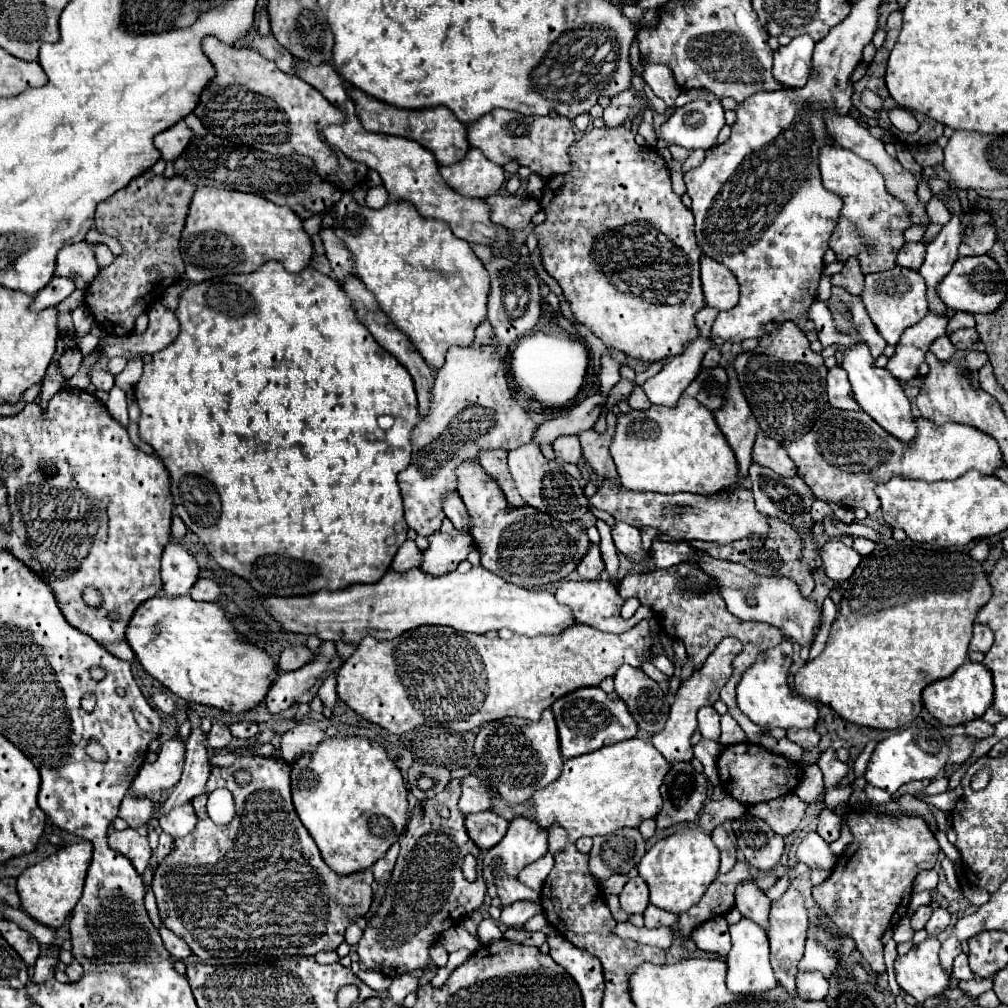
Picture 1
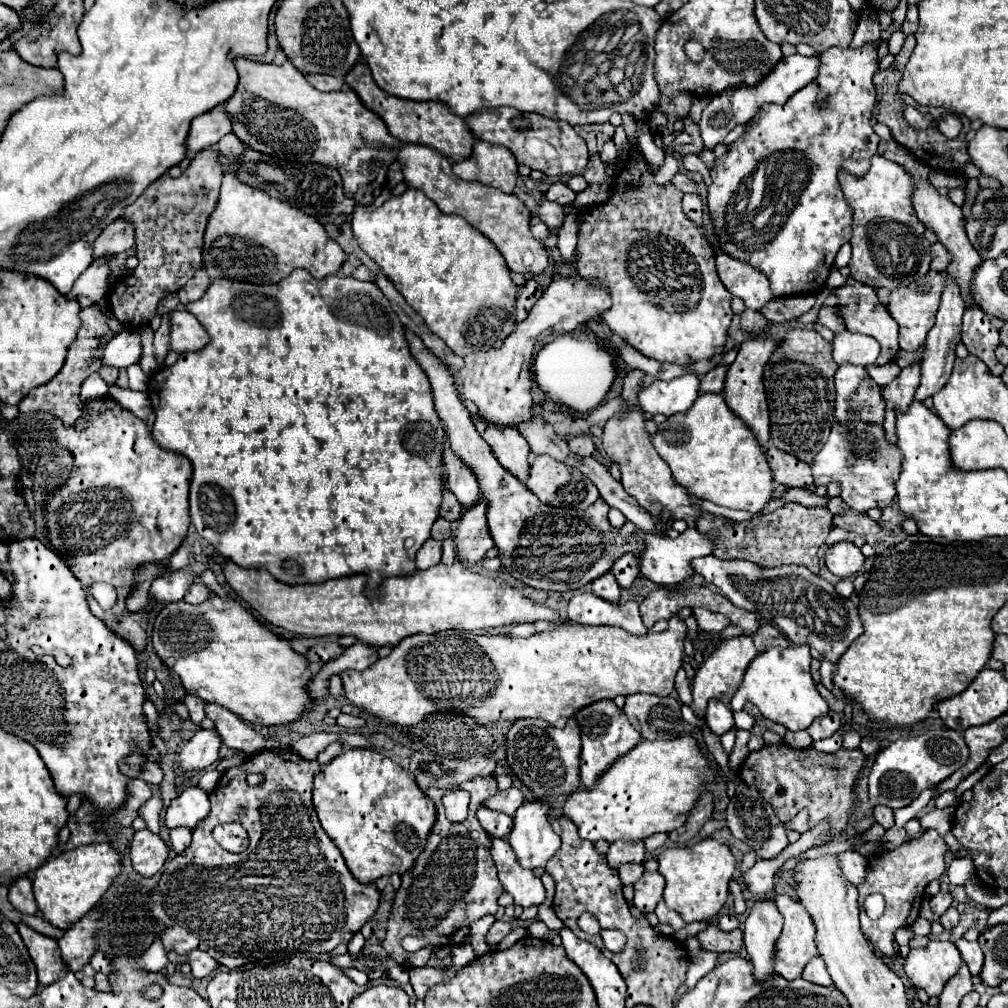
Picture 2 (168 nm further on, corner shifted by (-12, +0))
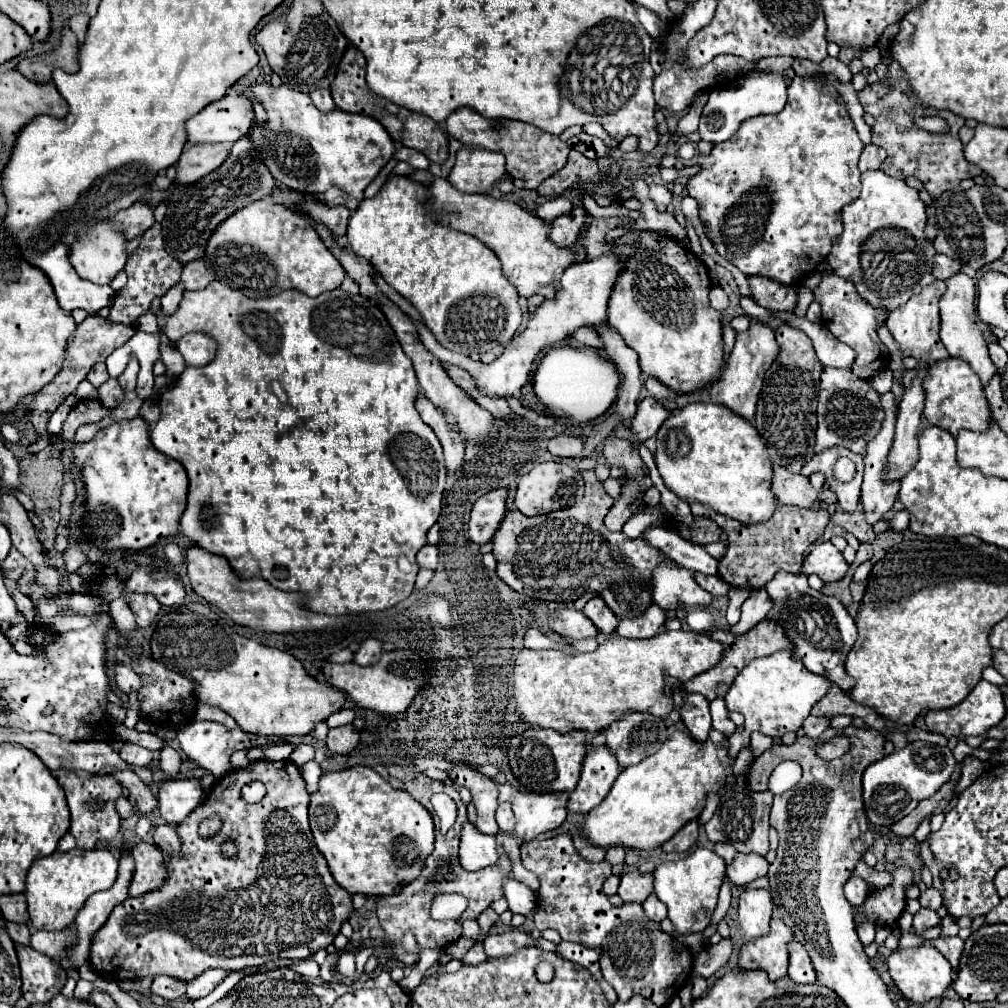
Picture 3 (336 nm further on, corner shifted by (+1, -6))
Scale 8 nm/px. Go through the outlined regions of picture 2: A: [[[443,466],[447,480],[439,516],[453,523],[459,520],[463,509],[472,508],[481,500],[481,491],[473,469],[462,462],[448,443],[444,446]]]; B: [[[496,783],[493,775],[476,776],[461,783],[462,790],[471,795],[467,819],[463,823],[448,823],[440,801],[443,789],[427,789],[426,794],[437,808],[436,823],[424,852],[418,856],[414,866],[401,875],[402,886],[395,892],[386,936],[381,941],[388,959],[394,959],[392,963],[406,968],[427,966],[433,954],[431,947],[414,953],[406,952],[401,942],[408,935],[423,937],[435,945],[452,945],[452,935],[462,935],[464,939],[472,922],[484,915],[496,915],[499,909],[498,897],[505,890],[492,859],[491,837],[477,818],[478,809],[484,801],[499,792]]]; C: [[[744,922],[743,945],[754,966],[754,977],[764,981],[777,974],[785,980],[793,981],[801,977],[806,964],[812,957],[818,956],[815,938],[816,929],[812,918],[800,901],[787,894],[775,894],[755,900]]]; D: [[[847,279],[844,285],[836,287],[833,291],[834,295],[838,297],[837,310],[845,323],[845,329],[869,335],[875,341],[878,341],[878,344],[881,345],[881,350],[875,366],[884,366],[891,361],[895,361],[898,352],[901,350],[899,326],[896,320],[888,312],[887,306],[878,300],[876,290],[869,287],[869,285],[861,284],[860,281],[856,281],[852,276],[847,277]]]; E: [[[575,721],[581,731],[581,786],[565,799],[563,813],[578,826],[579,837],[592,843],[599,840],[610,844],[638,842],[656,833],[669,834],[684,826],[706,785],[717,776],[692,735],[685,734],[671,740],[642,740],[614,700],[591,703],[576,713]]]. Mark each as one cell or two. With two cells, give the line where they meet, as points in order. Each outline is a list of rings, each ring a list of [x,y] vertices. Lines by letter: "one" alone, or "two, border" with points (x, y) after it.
A: two, border (446, 489), (455, 498), (464, 508)
B: one
C: two, border (774, 897), (774, 902), (783, 916), (781, 931), (774, 946), (772, 963), (775, 973)
D: one
E: two, border (642, 741), (626, 752), (609, 768), (597, 780), (593, 788), (580, 787)

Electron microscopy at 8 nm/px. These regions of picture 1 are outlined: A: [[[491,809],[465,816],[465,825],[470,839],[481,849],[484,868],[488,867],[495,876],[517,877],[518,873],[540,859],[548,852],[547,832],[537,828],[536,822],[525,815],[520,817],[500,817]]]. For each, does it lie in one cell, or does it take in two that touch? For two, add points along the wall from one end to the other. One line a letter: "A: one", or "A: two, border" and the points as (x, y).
A: two, border (510, 818), (501, 839), (482, 853)

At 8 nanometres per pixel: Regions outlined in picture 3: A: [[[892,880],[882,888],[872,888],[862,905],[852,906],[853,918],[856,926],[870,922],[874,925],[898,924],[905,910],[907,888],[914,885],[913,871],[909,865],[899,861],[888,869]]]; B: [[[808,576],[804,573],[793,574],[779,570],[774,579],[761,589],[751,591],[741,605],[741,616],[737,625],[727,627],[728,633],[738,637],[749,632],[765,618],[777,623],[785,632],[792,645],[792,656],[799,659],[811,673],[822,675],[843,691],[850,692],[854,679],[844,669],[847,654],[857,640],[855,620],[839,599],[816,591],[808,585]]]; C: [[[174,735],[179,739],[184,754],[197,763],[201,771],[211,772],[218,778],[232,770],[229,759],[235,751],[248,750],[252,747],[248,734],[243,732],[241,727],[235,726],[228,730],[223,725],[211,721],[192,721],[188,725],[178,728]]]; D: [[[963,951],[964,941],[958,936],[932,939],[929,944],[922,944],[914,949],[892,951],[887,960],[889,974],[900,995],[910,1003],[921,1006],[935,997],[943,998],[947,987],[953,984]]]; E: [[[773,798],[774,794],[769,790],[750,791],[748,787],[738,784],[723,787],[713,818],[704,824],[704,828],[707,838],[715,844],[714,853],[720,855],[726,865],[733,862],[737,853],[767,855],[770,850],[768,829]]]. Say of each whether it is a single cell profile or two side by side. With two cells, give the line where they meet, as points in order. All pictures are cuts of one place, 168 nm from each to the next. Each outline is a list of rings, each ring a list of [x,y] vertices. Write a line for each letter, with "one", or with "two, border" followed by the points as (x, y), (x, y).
A: one
B: two, border (765, 588), (771, 602), (766, 617)
C: one
D: two, border (929, 943), (944, 956), (955, 972)
E: two, border (715, 844), (728, 842), (738, 852)

